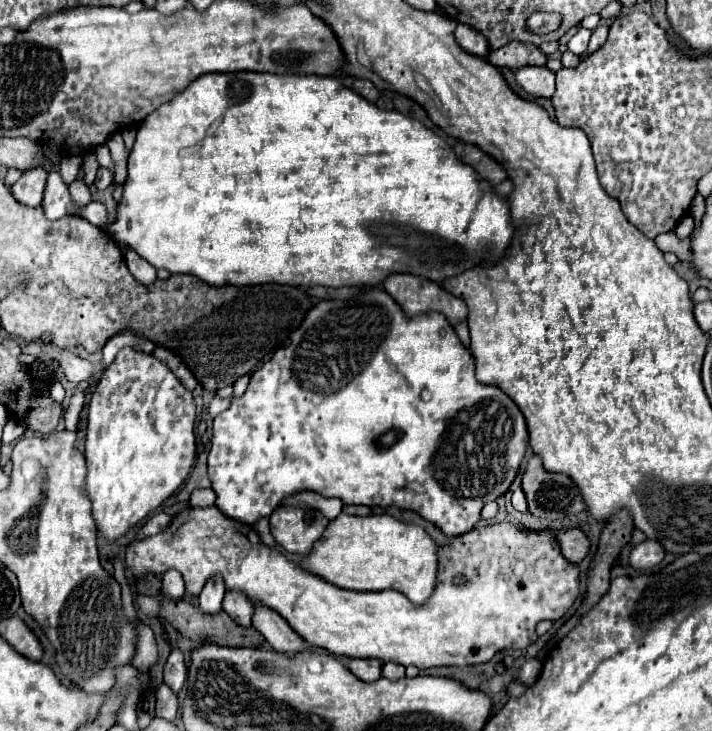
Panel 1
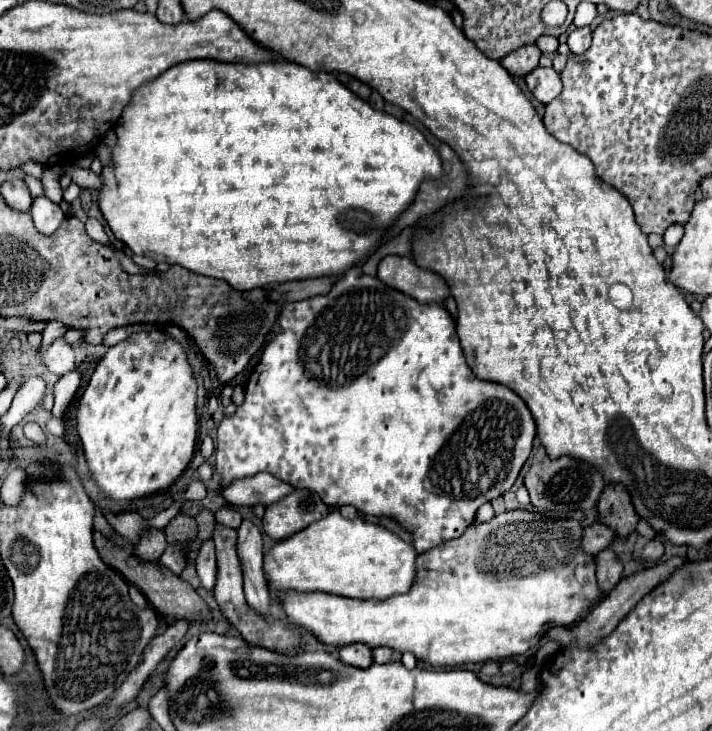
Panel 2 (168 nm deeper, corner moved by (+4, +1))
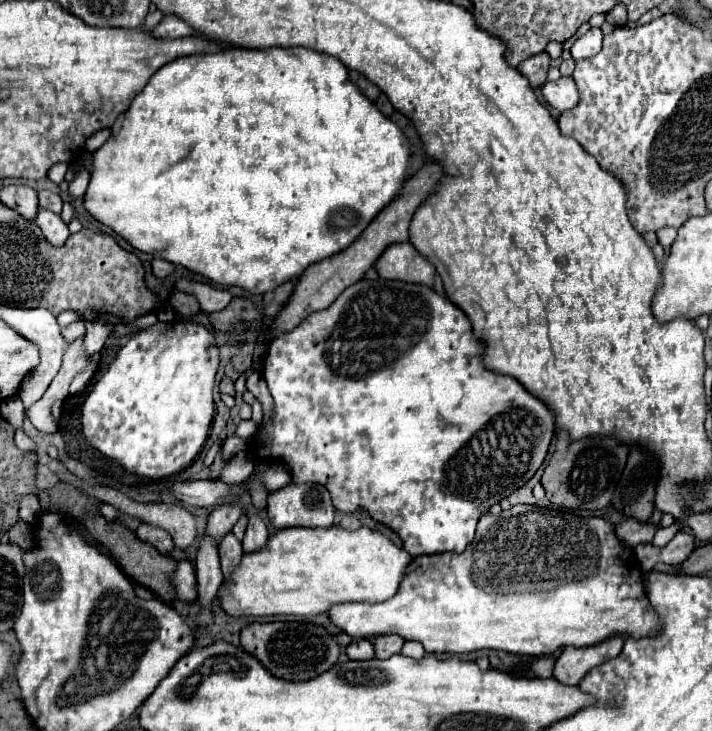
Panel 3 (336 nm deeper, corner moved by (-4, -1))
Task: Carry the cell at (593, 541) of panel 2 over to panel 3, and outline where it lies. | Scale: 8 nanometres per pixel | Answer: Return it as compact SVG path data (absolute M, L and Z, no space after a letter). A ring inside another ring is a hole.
M624 519L622 523L616 525L616 537L628 547L636 547L640 543L650 543L656 529L658 527L650 523L640 523L636 519Z

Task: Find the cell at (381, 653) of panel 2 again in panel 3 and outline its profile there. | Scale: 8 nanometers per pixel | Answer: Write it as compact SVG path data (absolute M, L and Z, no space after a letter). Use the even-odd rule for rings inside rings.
M380 635L380 637L372 637L374 649L376 649L376 659L386 659L392 657L396 653L402 651L404 647L404 639L398 635Z

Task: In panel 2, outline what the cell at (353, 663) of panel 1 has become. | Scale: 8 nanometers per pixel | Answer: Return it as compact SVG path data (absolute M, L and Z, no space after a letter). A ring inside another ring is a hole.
M352 643L346 647L340 647L340 659L356 667L368 667L372 663L372 649L364 643Z

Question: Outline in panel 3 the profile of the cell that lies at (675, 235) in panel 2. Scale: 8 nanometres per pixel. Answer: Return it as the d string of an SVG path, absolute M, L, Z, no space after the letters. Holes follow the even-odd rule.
M664 227L664 229L660 229L656 235L658 235L658 241L660 241L660 245L662 245L664 249L670 249L678 233L676 233L676 229L672 229L672 227Z

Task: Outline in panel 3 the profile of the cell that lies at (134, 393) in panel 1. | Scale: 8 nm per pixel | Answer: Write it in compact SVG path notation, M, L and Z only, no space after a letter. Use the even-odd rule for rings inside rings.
M156 323L134 333L112 365L92 387L82 407L82 433L104 457L144 479L168 479L192 465L200 453L214 415L212 387L218 371L218 347L210 331L198 323Z

